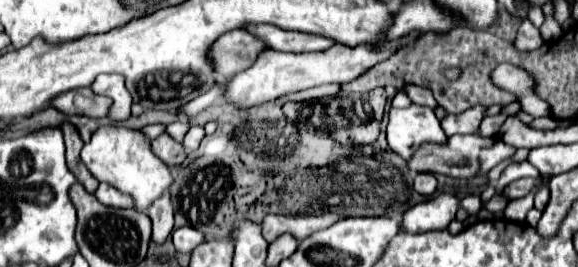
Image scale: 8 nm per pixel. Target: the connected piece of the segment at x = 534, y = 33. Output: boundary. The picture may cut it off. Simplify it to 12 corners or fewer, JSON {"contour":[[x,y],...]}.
{"contour":[[523,20],[515,46],[535,50],[543,46],[539,28]]}

